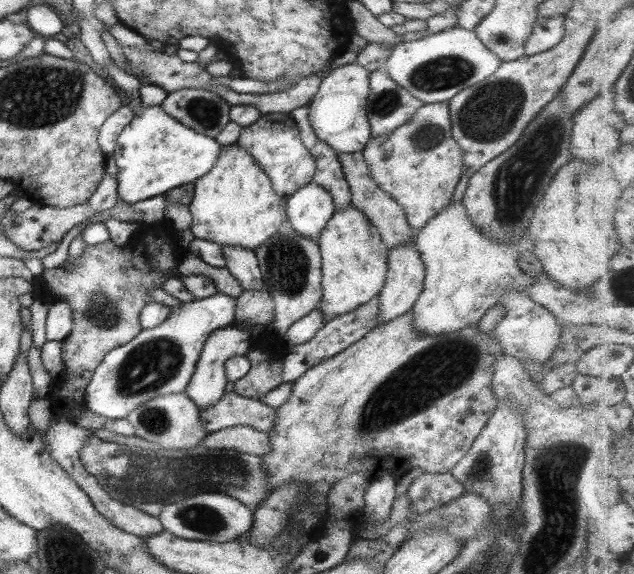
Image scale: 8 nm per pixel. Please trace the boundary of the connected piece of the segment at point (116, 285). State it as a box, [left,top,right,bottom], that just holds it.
[35,222,185,423]

